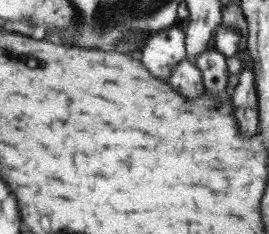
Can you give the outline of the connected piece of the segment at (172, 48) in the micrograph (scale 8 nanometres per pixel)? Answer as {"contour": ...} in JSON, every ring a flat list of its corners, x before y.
{"contour":[[170,27,150,35,141,50,142,64,160,80,168,80,172,68,186,57,185,33]]}

